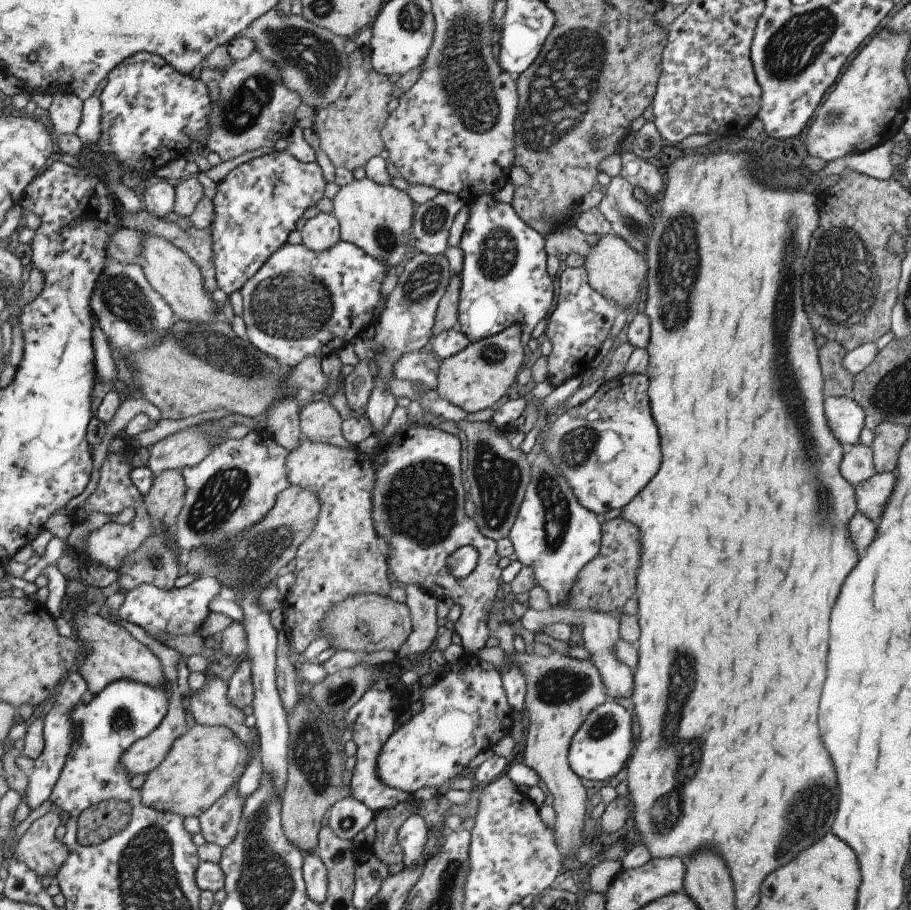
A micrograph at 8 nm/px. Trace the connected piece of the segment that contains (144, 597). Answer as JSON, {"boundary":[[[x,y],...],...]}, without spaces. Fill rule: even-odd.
{"boundary":[[[209,576],[199,577],[184,588],[174,587],[169,591],[151,584],[141,584],[124,592],[123,601],[116,612],[119,618],[143,629],[161,643],[157,638],[160,634],[189,635],[195,632],[209,614],[207,604],[220,593],[222,585]]]}

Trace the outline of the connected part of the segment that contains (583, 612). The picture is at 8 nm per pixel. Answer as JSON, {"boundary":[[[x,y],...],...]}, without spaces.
{"boundary":[[[547,607],[546,609],[528,609],[516,622],[517,627],[528,636],[538,628],[561,622],[565,625],[578,629],[581,632],[581,640],[585,644],[585,649],[591,654],[590,661],[597,670],[598,677],[601,678],[605,695],[608,700],[614,698],[630,697],[632,690],[633,670],[628,670],[623,664],[620,664],[612,654],[612,647],[620,640],[618,634],[618,614],[606,613],[593,608],[571,609],[560,607],[559,609]]]}

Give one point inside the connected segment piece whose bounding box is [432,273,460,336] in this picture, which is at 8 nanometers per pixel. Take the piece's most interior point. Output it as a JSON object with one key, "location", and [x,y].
{"location":[445,318]}

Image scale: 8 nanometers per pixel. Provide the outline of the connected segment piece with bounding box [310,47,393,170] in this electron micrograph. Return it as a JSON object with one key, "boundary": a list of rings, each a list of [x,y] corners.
{"boundary":[[[367,47],[356,48],[348,54],[347,81],[343,91],[333,104],[316,111],[315,120],[310,127],[317,136],[321,152],[329,158],[329,164],[336,165],[337,168],[361,168],[384,150],[380,131],[388,118],[386,106],[392,98],[393,84],[387,76],[372,70],[369,56]]]}

